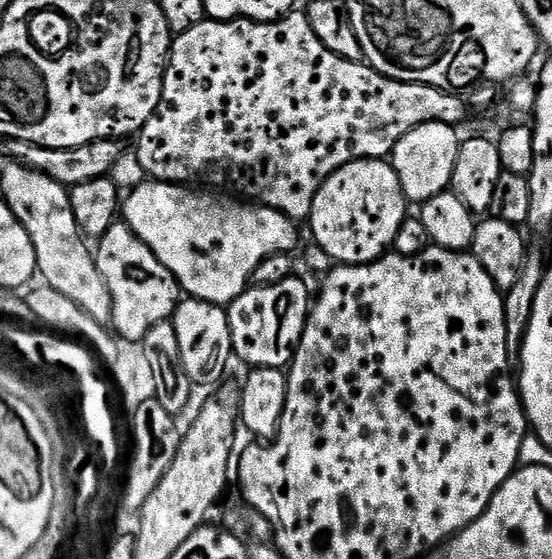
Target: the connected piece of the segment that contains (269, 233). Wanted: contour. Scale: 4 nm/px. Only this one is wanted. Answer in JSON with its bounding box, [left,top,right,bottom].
[122,179,298,307]

